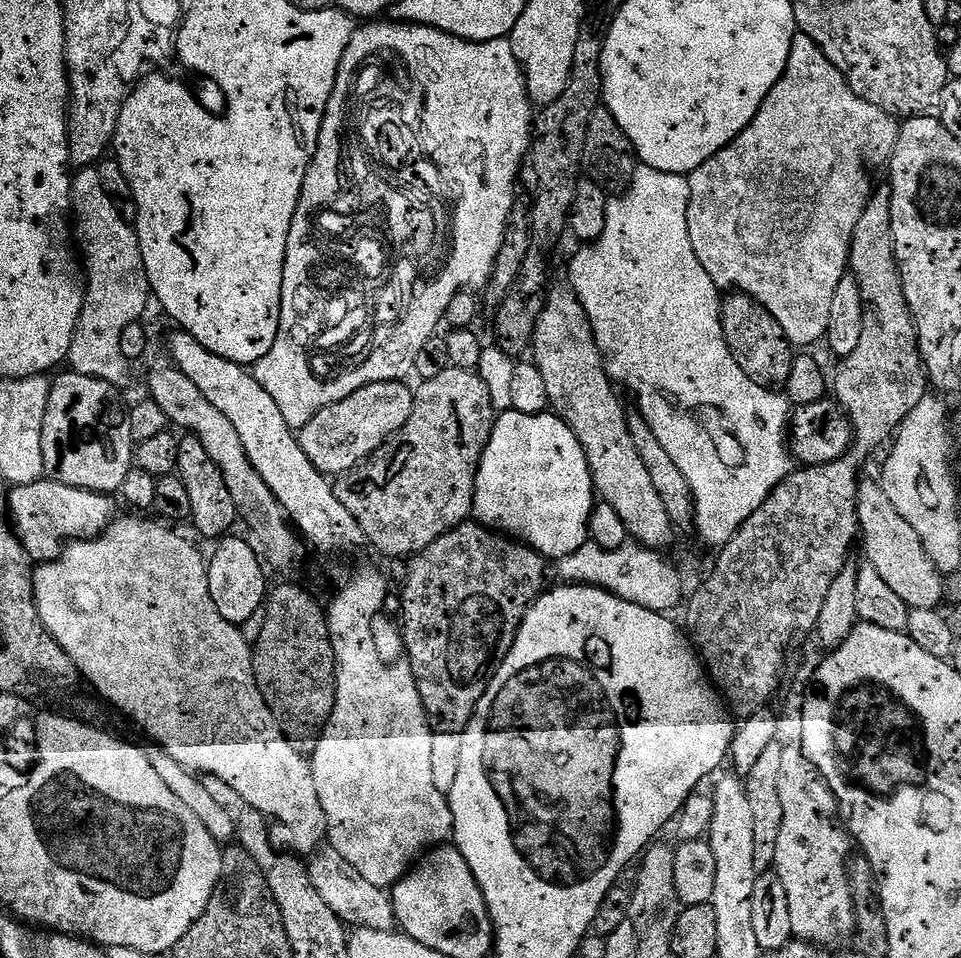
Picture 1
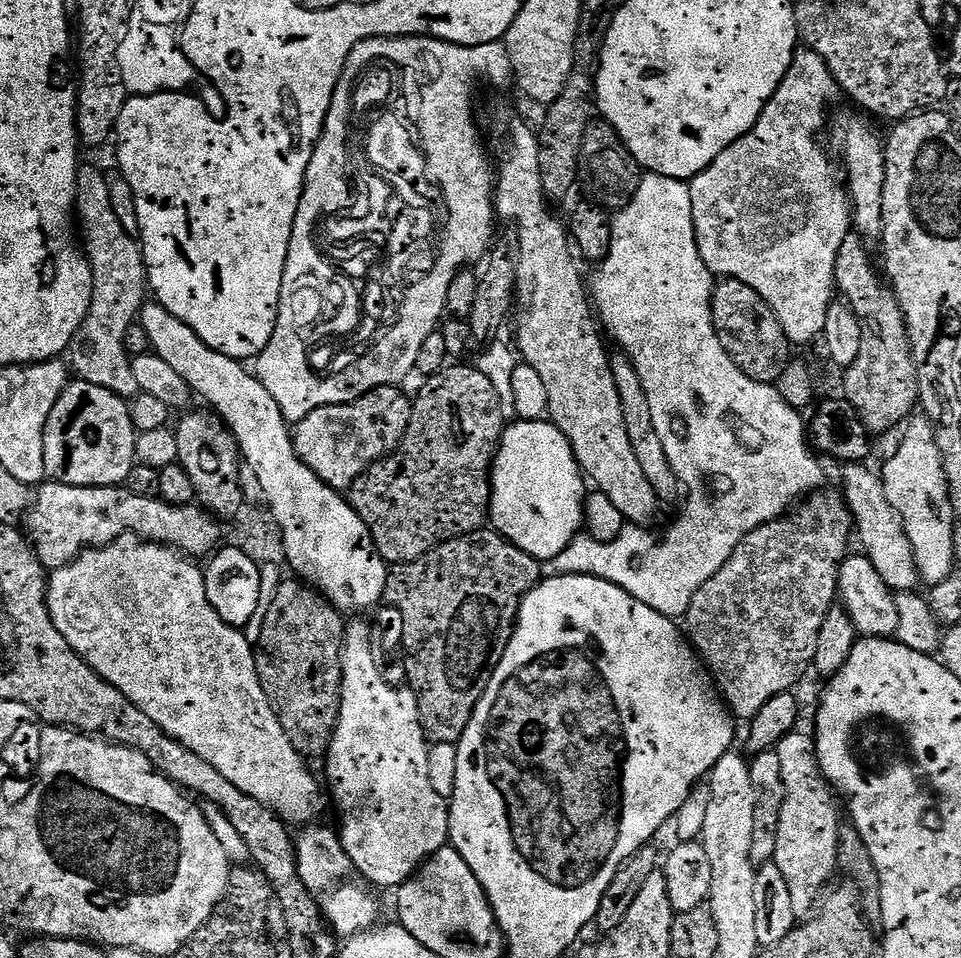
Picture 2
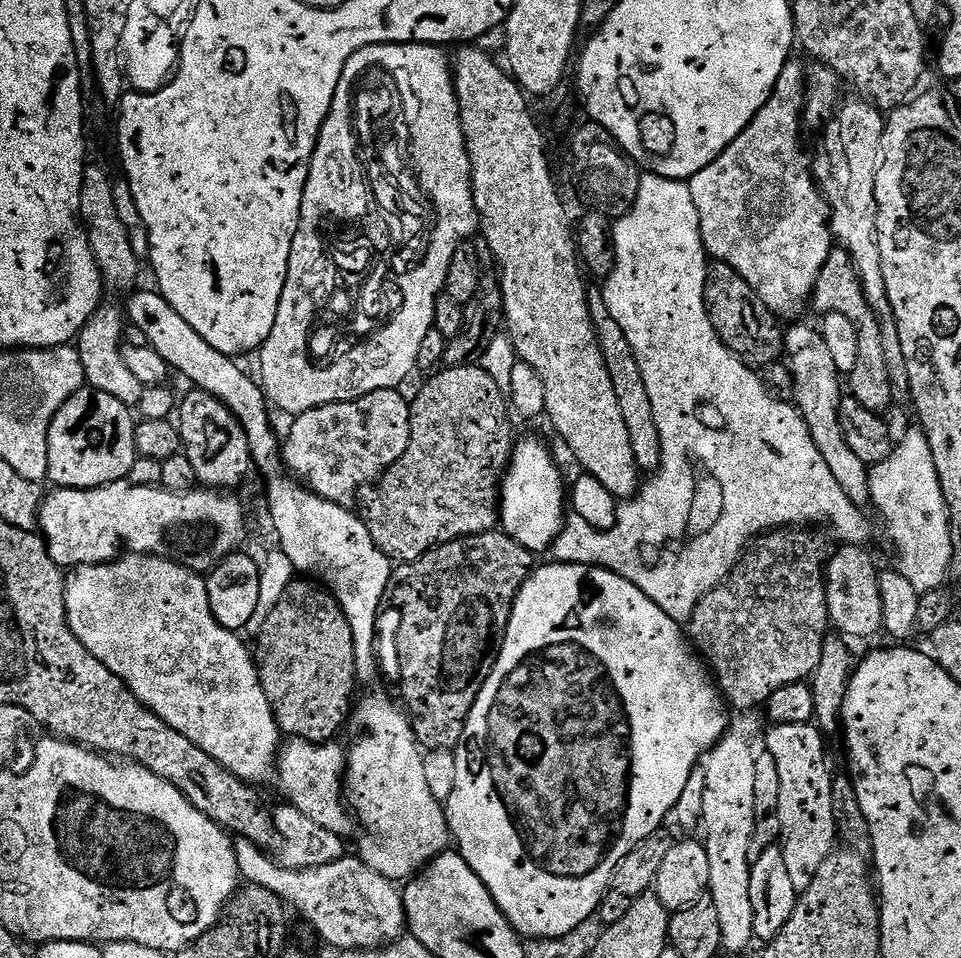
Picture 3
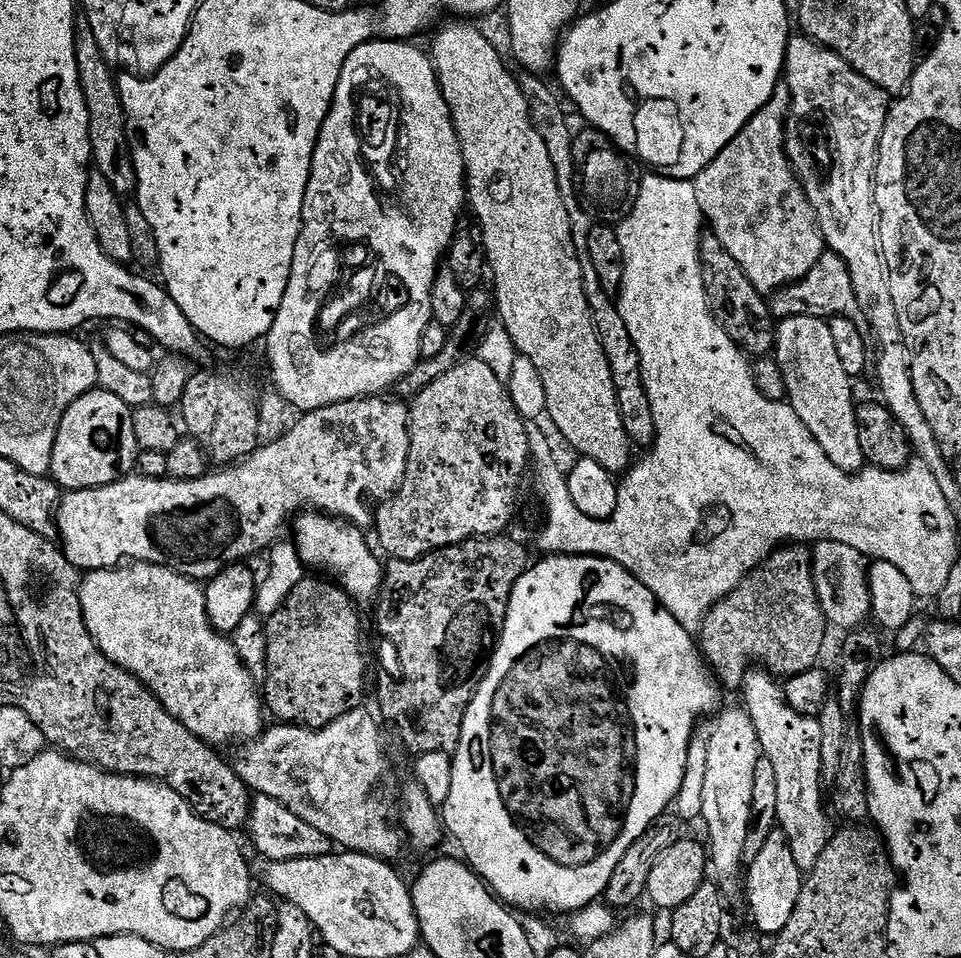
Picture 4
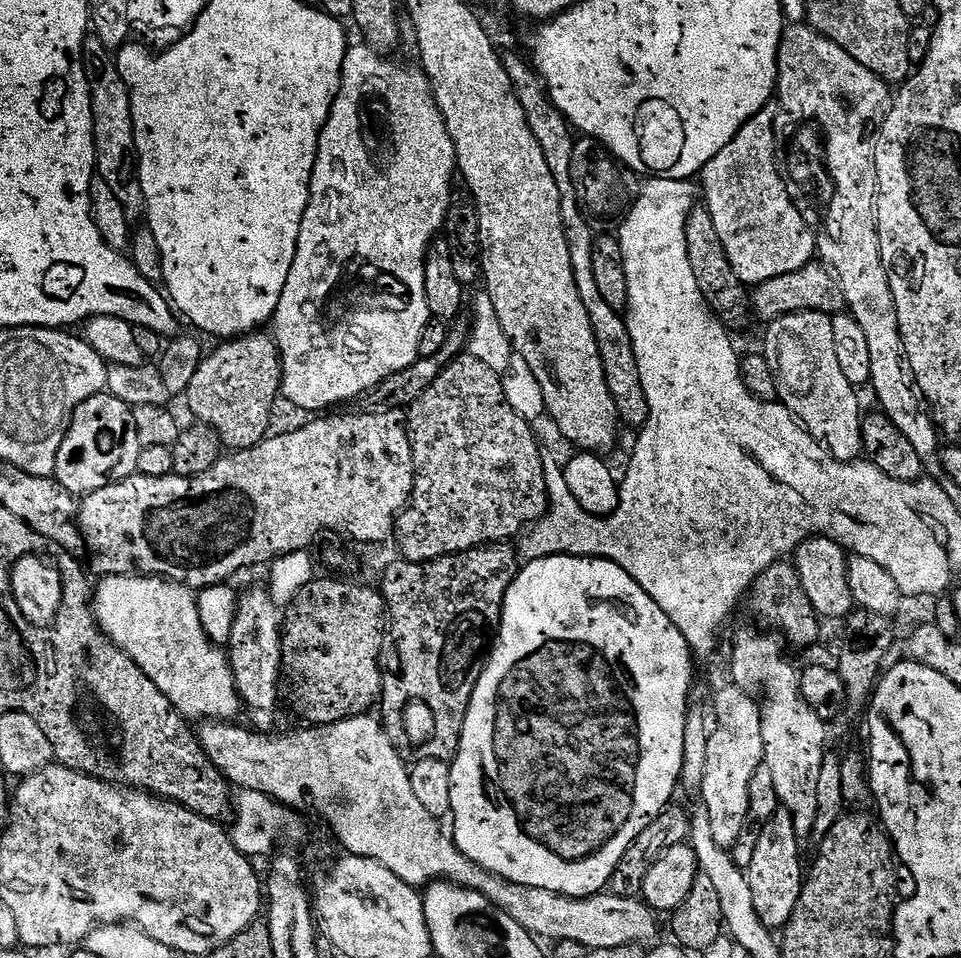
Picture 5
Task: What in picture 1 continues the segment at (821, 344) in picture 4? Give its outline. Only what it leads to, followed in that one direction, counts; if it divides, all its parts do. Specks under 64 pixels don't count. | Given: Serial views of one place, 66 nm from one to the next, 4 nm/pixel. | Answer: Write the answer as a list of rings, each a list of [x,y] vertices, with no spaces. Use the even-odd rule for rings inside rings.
[[[861,479],[858,490],[858,516],[860,540],[863,544],[867,563],[878,571],[886,586],[906,602],[912,610],[915,608],[939,609],[945,599],[945,577],[936,569],[936,563],[926,554],[918,530],[910,526],[899,513],[897,506],[886,494],[879,481]]]

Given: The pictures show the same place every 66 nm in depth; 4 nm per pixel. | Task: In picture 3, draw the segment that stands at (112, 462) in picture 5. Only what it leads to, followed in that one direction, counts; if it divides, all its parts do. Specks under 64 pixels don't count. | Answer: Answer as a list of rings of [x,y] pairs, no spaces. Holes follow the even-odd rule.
[[[87,386],[79,388],[74,395],[67,400],[62,406],[62,410],[58,410],[58,414],[54,418],[54,422],[48,431],[48,474],[47,479],[53,480],[56,488],[101,488],[104,484],[115,484],[123,481],[130,474],[130,466],[134,466],[136,461],[136,443],[134,442],[134,434],[136,433],[137,421],[132,420],[133,409],[129,405],[118,402],[118,398],[113,398],[111,394],[102,394],[102,390],[97,388],[89,388]]]

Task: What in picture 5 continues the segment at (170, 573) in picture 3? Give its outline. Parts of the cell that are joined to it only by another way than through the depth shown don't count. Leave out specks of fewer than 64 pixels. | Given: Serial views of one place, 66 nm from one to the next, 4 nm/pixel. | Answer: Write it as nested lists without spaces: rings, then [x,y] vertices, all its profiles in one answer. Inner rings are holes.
[[[117,574],[105,576],[94,588],[94,615],[104,632],[134,663],[166,694],[173,709],[189,722],[207,722],[222,720],[232,722],[242,712],[242,701],[236,692],[236,683],[232,673],[232,663],[228,661],[227,651],[212,643],[202,630],[202,618],[198,618],[198,606],[193,589],[166,580],[162,576],[143,574]]]

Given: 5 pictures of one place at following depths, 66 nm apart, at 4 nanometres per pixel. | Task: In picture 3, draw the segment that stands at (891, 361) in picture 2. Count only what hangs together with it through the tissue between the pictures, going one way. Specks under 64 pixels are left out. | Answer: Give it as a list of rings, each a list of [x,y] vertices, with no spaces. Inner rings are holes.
[[[833,247],[832,253],[826,258],[826,266],[822,266],[822,274],[818,274],[816,288],[810,297],[811,307],[816,307],[820,314],[833,312],[834,314],[846,314],[850,322],[858,330],[858,363],[850,373],[852,388],[850,395],[862,406],[870,411],[880,414],[892,404],[892,373],[884,357],[884,334],[880,329],[880,319],[876,312],[868,305],[868,298],[864,293],[864,285],[856,275],[856,265],[852,263],[852,257],[843,247]]]

